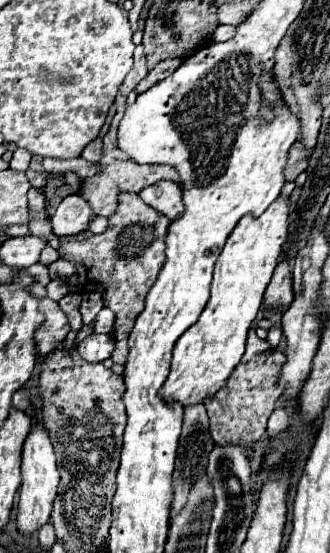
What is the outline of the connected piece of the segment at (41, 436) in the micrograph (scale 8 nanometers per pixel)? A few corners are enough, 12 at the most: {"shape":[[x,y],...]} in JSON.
{"shape":[[37,422],[23,446],[17,528],[49,522],[59,470]]}

